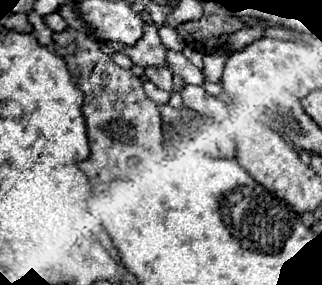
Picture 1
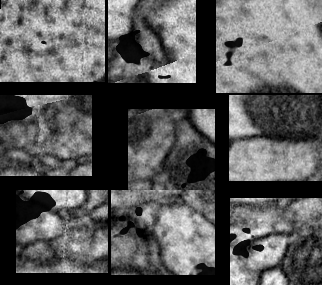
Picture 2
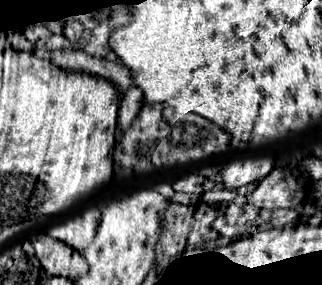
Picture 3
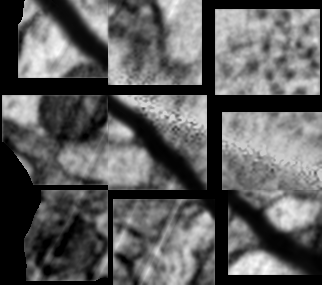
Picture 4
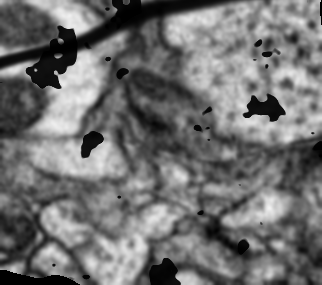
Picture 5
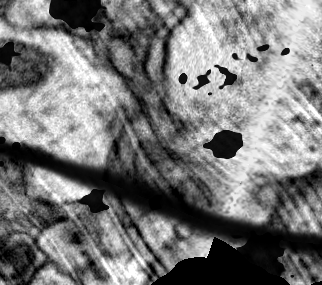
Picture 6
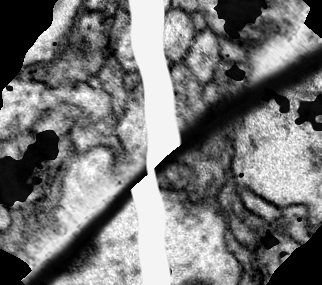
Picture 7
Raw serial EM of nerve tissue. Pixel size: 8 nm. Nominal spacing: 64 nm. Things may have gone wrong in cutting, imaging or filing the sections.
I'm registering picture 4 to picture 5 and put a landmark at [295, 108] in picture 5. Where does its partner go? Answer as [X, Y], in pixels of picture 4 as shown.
[317, 123]

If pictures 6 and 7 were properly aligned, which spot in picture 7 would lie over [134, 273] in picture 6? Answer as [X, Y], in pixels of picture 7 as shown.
[35, 96]

